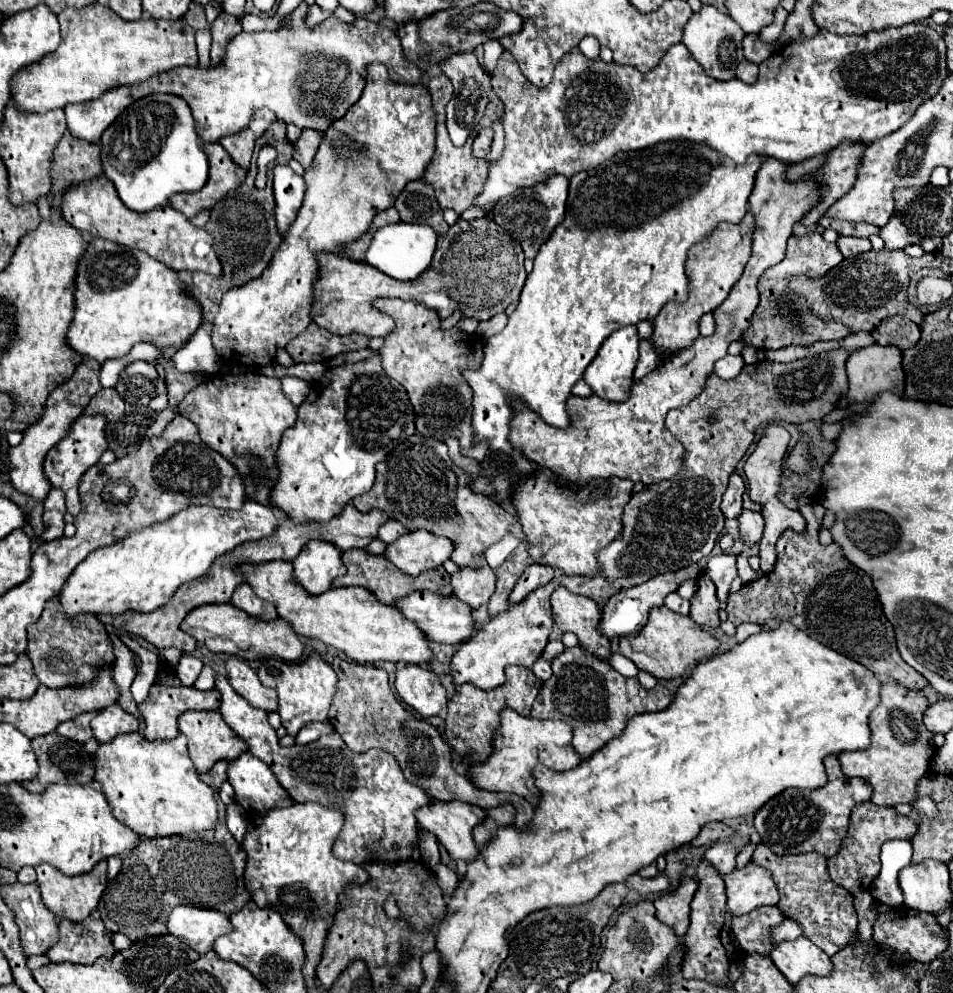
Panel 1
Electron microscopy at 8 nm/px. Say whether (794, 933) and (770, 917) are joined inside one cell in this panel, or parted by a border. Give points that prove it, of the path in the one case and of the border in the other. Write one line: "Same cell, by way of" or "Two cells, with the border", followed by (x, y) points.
Two cells, with the border (775, 944), (771, 937), (773, 930), (776, 927), (779, 927), (787, 918)

